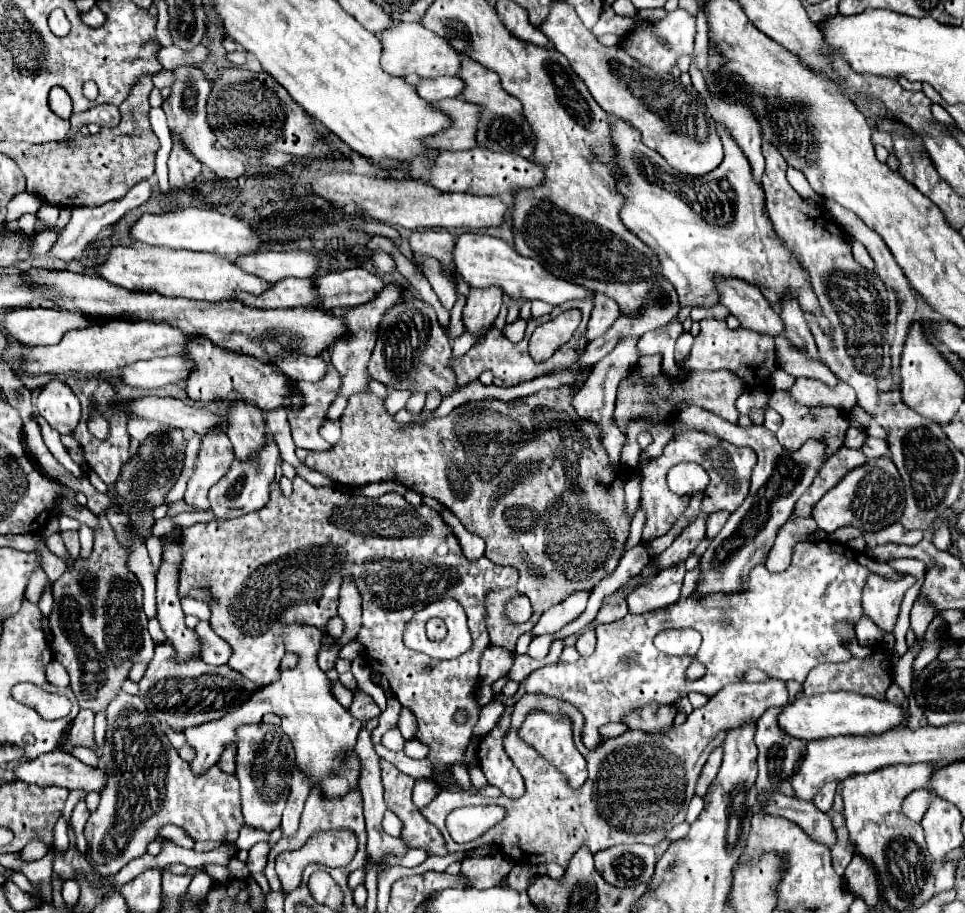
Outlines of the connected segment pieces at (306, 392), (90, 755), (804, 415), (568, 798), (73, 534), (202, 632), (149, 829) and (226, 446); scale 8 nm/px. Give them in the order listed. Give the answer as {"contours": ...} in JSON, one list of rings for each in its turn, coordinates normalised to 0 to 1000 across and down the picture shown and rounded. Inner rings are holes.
{"contours":[[[[340,384],[334,387],[334,393],[340,398],[340,409],[330,419],[307,419],[309,430],[315,435],[315,446],[309,450],[298,450],[298,461],[303,468],[303,479],[307,490],[315,490],[319,494],[340,494],[342,485],[338,485],[330,470],[338,457],[338,448],[348,437],[352,428],[352,411],[342,398]]],[[[77,818],[77,820],[74,823],[74,827],[89,838],[92,838],[96,841],[103,840],[103,829],[89,818]]],[[[802,428],[796,444],[808,452],[810,457],[810,465],[804,474],[804,481],[810,490],[815,492],[827,492],[831,490],[835,483],[844,481],[844,483],[850,483],[854,485],[854,492],[856,492],[856,501],[864,498],[873,487],[875,487],[875,479],[877,479],[877,472],[881,468],[881,457],[879,452],[875,452],[873,448],[866,448],[866,446],[856,446],[856,444],[848,444],[848,446],[835,446],[831,441],[827,441],[825,437],[819,435],[817,428]]],[[[798,744],[794,748],[759,748],[752,750],[744,761],[736,763],[736,768],[719,777],[713,788],[688,801],[688,805],[667,805],[661,801],[661,809],[655,805],[655,827],[659,836],[659,855],[657,847],[653,853],[645,853],[642,849],[642,809],[630,809],[626,820],[609,823],[603,809],[595,809],[597,820],[605,827],[609,836],[609,853],[599,864],[593,866],[587,858],[587,851],[572,838],[568,838],[553,818],[541,814],[537,809],[537,796],[541,796],[545,783],[553,777],[553,772],[566,772],[572,768],[580,774],[580,781],[587,779],[584,770],[566,763],[566,761],[543,761],[531,781],[531,796],[526,801],[526,829],[537,840],[543,858],[545,869],[537,875],[524,875],[526,893],[524,897],[508,908],[504,915],[489,923],[470,923],[461,904],[462,895],[468,886],[489,882],[489,873],[485,869],[468,869],[456,866],[454,873],[435,886],[439,897],[444,897],[462,919],[462,928],[466,934],[473,932],[487,932],[497,926],[514,926],[514,928],[537,928],[541,934],[558,936],[560,945],[576,943],[578,947],[587,950],[593,934],[601,926],[611,923],[611,932],[624,932],[636,926],[682,926],[690,912],[711,897],[713,880],[719,873],[719,862],[725,851],[725,844],[732,836],[735,826],[748,817],[752,804],[761,796],[769,796],[777,790],[783,790],[790,779],[802,773],[816,772],[818,766],[815,748],[808,744]],[[479,877],[479,880],[477,880]],[[667,886],[667,888],[665,888]]],[[[64,582],[62,586],[64,586],[64,590],[66,590],[66,597],[68,597],[70,606],[79,612],[81,606],[83,606],[83,590],[81,590],[81,582]]],[[[205,680],[201,691],[207,698],[207,713],[205,720],[216,728],[232,728],[238,722],[238,706],[222,696],[216,680]]],[[[124,759],[110,777],[110,809],[106,816],[106,840],[110,844],[110,862],[106,866],[104,884],[91,895],[87,917],[91,923],[89,941],[95,945],[102,958],[118,958],[128,947],[139,943],[141,939],[151,934],[151,926],[164,917],[164,906],[178,901],[201,921],[226,921],[226,923],[245,923],[245,915],[251,901],[249,886],[249,860],[242,849],[230,847],[226,838],[222,838],[213,849],[201,851],[195,836],[189,834],[174,812],[168,792],[151,779],[147,766],[137,763],[133,759]]],[[[211,476],[205,494],[203,514],[195,525],[191,549],[205,560],[213,560],[218,555],[216,536],[234,520],[240,505],[242,494],[234,476]]]]}

